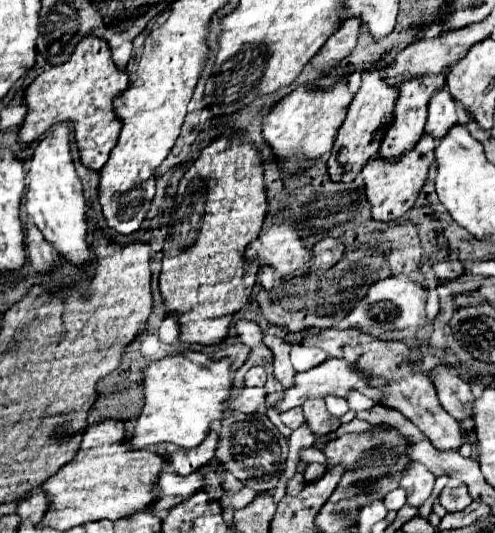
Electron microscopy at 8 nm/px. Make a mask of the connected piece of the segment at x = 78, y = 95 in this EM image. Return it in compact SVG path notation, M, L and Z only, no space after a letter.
M85 36L75 46L67 62L51 66L49 70L39 74L25 90L29 112L21 124L19 142L29 144L37 140L45 130L49 130L57 122L73 122L81 162L87 168L101 170L121 132L121 120L113 112L113 98L117 94L123 94L127 90L127 84L129 76L113 62L109 44L101 38Z

